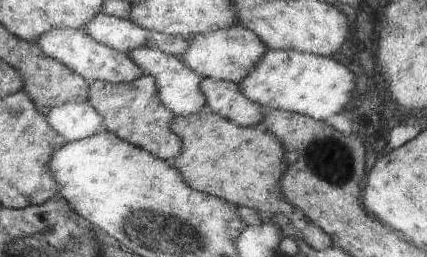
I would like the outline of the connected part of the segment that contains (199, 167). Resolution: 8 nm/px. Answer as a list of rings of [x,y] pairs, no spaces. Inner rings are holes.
[[[207,105],[199,114],[191,114],[191,116],[175,115],[173,122],[171,122],[171,130],[179,136],[179,140],[183,144],[181,154],[175,158],[175,170],[179,170],[183,180],[193,190],[223,198],[235,207],[253,208],[253,210],[261,212],[262,215],[282,214],[289,217],[298,215],[298,211],[287,204],[284,198],[281,198],[282,192],[280,190],[279,192],[267,192],[267,190],[273,190],[273,188],[278,190],[279,180],[281,180],[285,168],[289,168],[289,166],[283,164],[283,154],[281,154],[281,146],[279,146],[277,138],[273,138],[269,132],[261,132],[257,128],[235,126],[235,124],[229,122],[229,119],[215,114]]]

